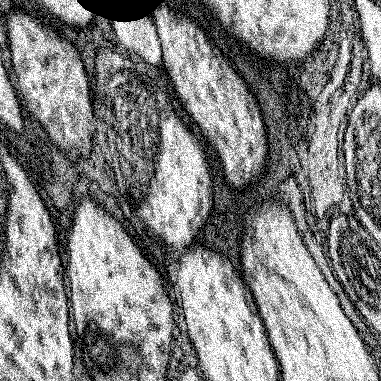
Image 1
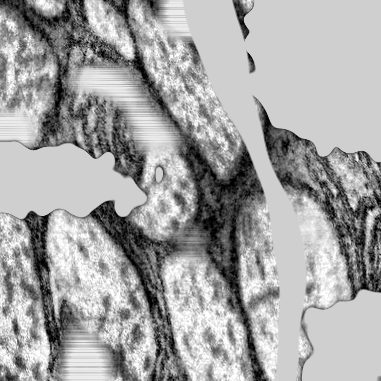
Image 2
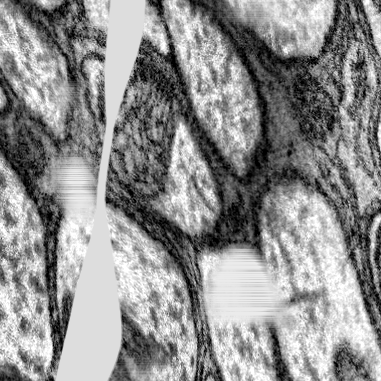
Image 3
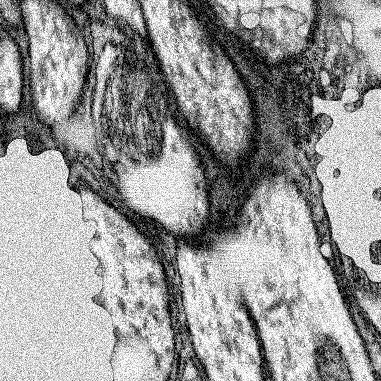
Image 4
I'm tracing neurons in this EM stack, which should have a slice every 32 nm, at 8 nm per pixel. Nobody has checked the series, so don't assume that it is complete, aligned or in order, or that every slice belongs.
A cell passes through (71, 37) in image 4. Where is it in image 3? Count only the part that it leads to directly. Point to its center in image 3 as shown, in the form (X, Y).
(35, 69)

